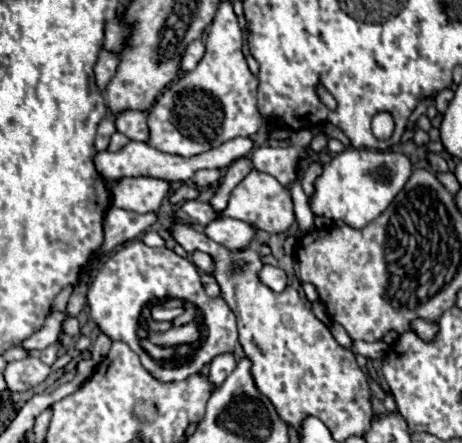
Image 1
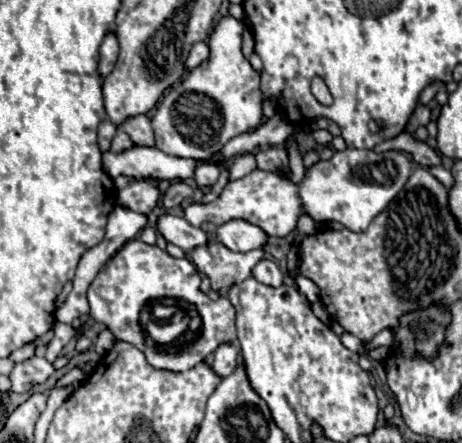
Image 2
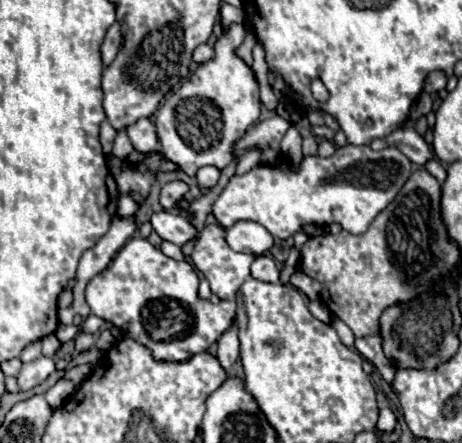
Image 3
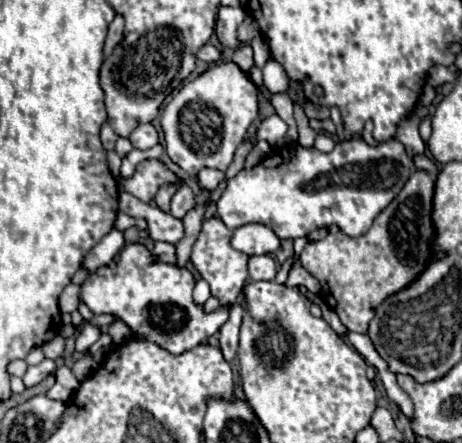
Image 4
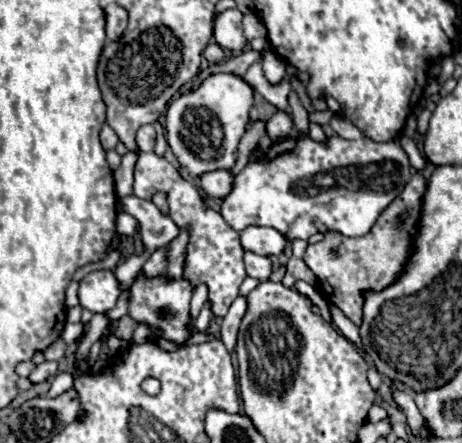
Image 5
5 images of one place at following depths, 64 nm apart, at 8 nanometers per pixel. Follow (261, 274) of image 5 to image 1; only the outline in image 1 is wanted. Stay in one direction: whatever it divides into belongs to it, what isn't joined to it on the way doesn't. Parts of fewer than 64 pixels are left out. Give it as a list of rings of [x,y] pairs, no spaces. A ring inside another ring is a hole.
[[[264,266],[262,272],[260,272],[260,280],[272,288],[274,292],[284,292],[284,288],[288,286],[288,280],[286,280],[286,274],[282,268],[278,266]]]

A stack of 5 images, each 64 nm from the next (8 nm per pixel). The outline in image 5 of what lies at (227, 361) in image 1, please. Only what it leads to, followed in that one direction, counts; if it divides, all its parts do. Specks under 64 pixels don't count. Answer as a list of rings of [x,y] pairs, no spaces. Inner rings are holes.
[[[238,296],[232,302],[228,314],[224,316],[222,330],[220,330],[220,340],[224,342],[228,352],[234,352],[234,348],[236,348],[236,336],[238,336],[238,328],[240,328],[240,322],[244,318],[244,312],[246,312],[246,298]]]

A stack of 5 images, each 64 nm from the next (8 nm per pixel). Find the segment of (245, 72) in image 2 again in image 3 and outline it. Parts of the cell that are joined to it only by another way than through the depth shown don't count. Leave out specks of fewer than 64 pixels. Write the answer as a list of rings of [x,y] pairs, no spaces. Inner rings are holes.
[[[230,24],[214,42],[214,58],[200,64],[192,76],[156,110],[156,134],[160,152],[172,162],[188,166],[194,176],[198,168],[210,164],[224,168],[232,162],[232,144],[258,122],[260,90],[254,70],[236,54],[244,41],[244,24]]]

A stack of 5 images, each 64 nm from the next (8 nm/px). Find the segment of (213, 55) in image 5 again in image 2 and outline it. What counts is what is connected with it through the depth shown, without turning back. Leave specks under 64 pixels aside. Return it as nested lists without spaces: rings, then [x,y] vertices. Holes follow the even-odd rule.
[[[196,42],[196,44],[192,46],[192,50],[190,50],[190,54],[188,54],[186,68],[188,68],[188,70],[196,68],[196,66],[198,66],[202,60],[206,60],[206,58],[208,58],[208,54],[210,54],[208,44],[206,44],[206,42]]]

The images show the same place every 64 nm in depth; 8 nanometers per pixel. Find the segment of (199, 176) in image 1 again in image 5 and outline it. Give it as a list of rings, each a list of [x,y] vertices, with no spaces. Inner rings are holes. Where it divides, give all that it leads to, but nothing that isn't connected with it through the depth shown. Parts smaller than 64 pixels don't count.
[[[214,170],[214,172],[204,172],[200,176],[200,186],[208,196],[214,198],[224,198],[230,192],[232,186],[232,176],[228,170]]]

